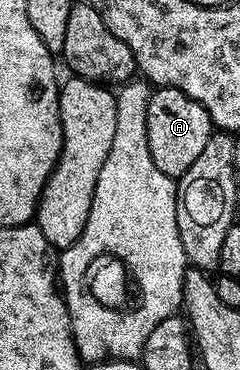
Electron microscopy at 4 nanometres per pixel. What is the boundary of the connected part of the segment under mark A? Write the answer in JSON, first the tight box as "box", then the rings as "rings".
{"box":[147,87,215,177],"rings":[[[157,87],[149,96],[147,105],[147,145],[151,149],[151,161],[155,161],[159,173],[167,173],[180,177],[191,169],[195,157],[203,153],[203,145],[207,145],[215,128],[207,109],[199,105],[187,93],[174,87]]]}

